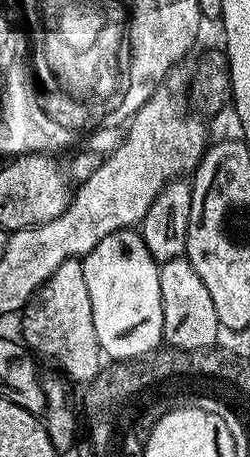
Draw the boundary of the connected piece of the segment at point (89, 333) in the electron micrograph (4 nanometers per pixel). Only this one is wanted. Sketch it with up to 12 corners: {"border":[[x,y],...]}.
{"border":[[73,257],[21,310],[21,340],[89,383],[104,354]]}

